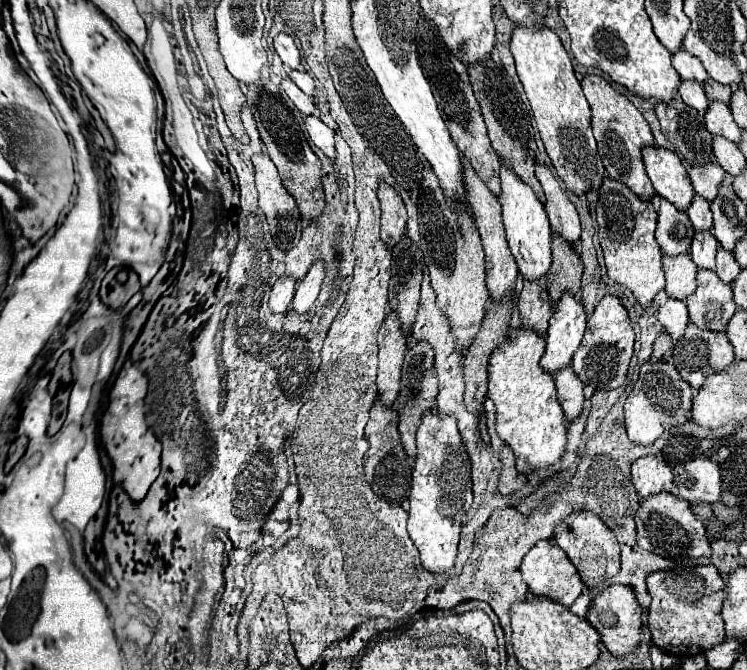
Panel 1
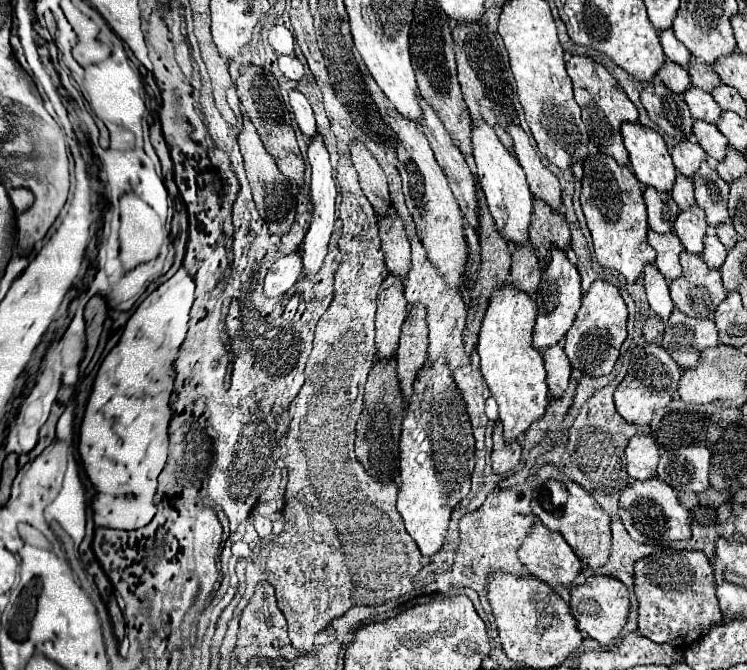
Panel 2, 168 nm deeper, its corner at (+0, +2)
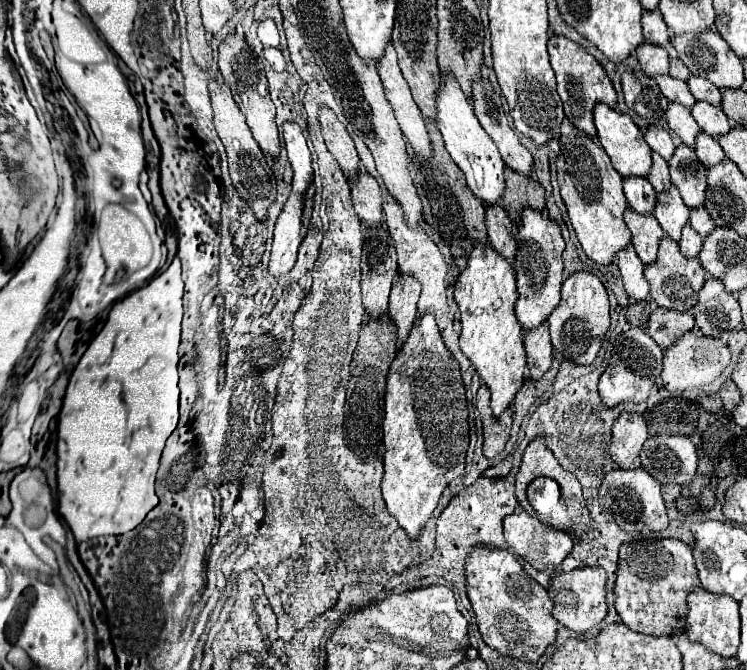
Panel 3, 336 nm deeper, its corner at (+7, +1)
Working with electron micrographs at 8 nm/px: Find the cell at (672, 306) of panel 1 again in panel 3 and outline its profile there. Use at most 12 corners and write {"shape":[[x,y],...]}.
{"shape":[[634,247],[618,253],[624,289],[648,301],[650,285]]}

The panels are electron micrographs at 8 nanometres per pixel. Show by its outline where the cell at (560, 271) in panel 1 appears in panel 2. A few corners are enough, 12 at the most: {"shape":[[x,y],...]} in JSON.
{"shape":[[533,200],[529,242],[541,264],[549,248],[567,250],[569,224],[541,200]]}

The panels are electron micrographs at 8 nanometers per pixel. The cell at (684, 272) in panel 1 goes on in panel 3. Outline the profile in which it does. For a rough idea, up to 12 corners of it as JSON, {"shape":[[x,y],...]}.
{"shape":[[626,209],[624,221],[644,265],[658,261],[666,237],[656,217]]}

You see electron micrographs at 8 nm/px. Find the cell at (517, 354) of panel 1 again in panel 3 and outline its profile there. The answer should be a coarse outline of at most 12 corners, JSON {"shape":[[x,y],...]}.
{"shape":[[476,243],[456,281],[460,349],[498,419],[526,379],[512,265]]}

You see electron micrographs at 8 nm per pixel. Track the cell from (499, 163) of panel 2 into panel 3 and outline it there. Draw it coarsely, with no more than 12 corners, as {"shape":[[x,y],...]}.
{"shape":[[454,77],[436,127],[470,191],[500,205],[506,163]]}

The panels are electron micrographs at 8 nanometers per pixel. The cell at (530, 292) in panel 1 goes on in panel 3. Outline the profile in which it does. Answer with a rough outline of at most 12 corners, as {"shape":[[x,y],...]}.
{"shape":[[500,205],[486,207],[490,245],[516,263],[518,241]]}

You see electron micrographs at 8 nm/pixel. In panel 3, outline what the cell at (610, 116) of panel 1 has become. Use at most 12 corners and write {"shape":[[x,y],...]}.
{"shape":[[550,35],[548,53],[566,117],[598,139],[594,105],[616,109],[602,65]]}

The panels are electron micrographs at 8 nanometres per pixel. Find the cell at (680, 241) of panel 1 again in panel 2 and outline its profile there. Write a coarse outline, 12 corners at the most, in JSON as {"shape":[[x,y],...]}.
{"shape":[[643,190],[647,222],[655,232],[671,232],[679,214],[669,192]]}

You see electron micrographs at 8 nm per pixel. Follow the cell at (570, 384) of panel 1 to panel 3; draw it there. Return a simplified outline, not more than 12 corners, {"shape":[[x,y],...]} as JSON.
{"shape":[[548,327],[524,333],[530,377],[552,367]]}

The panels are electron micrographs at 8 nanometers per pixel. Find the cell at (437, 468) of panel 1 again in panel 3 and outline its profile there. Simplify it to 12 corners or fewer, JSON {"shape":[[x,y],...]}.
{"shape":[[432,313],[386,383],[382,495],[418,539],[468,409]]}

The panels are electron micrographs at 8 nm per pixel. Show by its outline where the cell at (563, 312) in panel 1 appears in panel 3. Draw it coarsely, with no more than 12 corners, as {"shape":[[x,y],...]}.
{"shape":[[524,209],[516,317],[538,329],[562,299],[564,239]]}

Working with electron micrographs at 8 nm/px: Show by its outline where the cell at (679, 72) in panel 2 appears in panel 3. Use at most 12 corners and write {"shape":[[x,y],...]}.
{"shape":[[644,43],[638,61],[648,77],[668,75],[664,47]]}

